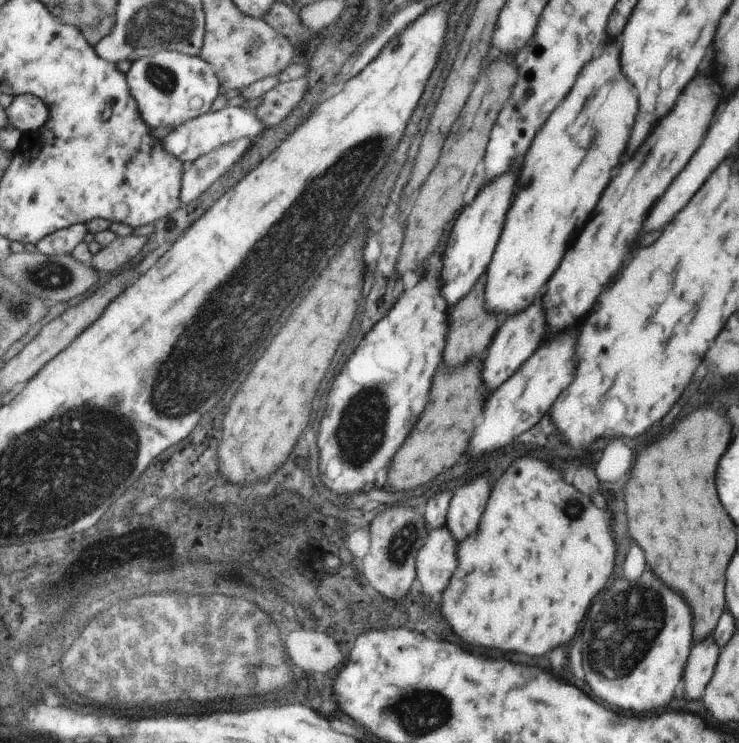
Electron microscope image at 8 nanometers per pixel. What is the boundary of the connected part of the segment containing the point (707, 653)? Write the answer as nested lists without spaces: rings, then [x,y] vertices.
[[[702,640],[696,644],[688,659],[688,668],[684,682],[686,682],[686,698],[702,698],[705,688],[712,678],[712,672],[716,666],[721,646],[714,640]]]

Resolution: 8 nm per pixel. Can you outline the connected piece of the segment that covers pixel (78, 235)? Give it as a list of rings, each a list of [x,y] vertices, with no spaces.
[[[88,224],[71,226],[69,229],[55,232],[41,240],[38,249],[49,255],[72,255],[75,248],[84,242],[88,232],[90,232]]]

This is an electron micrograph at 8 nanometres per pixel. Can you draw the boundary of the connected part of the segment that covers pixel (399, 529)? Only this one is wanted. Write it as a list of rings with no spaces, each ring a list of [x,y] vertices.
[[[388,505],[388,508],[373,518],[371,523],[367,534],[367,549],[361,558],[364,576],[368,578],[370,586],[378,590],[382,596],[400,598],[410,590],[412,582],[416,580],[416,552],[423,548],[431,529],[422,509],[410,506]]]

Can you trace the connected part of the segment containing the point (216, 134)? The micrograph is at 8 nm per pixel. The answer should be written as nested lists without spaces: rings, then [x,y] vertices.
[[[226,106],[221,111],[207,112],[202,116],[189,120],[180,128],[175,128],[163,138],[163,147],[179,157],[184,164],[194,162],[199,156],[208,154],[222,145],[230,144],[235,140],[247,138],[255,140],[266,132],[265,125],[255,115],[254,110],[245,110],[243,107]]]

